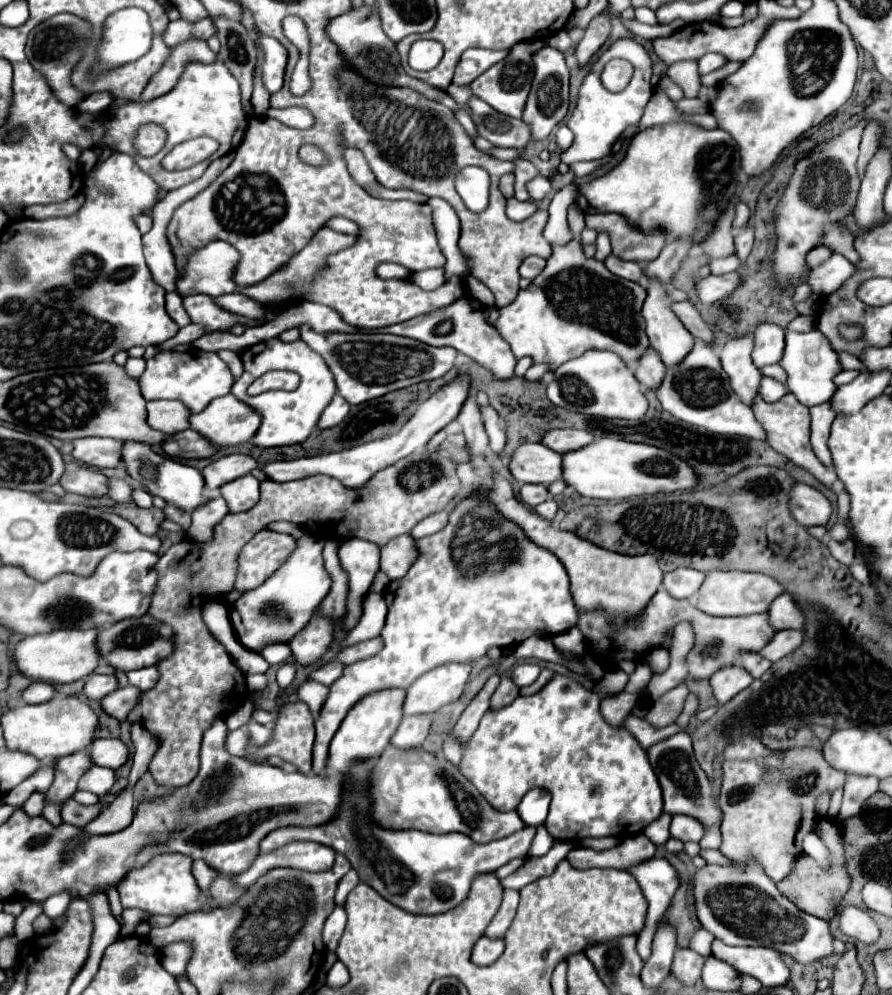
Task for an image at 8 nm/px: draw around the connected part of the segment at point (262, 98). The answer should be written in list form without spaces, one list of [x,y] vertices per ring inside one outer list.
[[[254,75],[254,93],[252,93],[252,105],[254,105],[254,115],[262,117],[270,109],[270,93],[266,93],[260,75]]]

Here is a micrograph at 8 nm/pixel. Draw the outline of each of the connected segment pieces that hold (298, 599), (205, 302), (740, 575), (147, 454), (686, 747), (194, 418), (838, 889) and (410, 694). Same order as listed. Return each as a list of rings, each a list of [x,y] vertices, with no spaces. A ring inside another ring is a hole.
[[[302,535],[300,539],[296,539],[296,549],[288,555],[288,559],[260,587],[242,593],[240,599],[232,605],[230,621],[238,641],[246,649],[260,651],[262,647],[274,641],[288,643],[294,637],[294,633],[298,633],[310,621],[314,609],[326,597],[332,583],[322,561],[324,543],[326,539],[312,535]],[[266,607],[284,611],[286,615],[270,617],[266,615]]]
[[[188,295],[188,297],[184,297],[184,309],[188,311],[188,315],[194,323],[204,325],[210,333],[212,331],[228,331],[234,323],[242,323],[246,327],[256,325],[256,323],[252,323],[244,317],[232,315],[232,313],[216,307],[208,295]]]
[[[710,571],[706,581],[702,583],[696,595],[696,607],[708,615],[728,617],[728,615],[752,615],[752,613],[766,613],[772,601],[786,593],[786,587],[768,577],[764,573],[746,573],[746,571]]]
[[[126,443],[122,449],[122,457],[128,467],[128,473],[136,481],[140,481],[148,489],[150,495],[158,495],[166,503],[192,513],[194,509],[198,509],[210,501],[210,495],[206,493],[206,487],[204,487],[204,477],[198,469],[172,461],[164,455],[158,455],[156,451],[152,451],[148,445],[142,445],[142,443]]]
[[[676,733],[668,739],[658,741],[656,745],[646,749],[650,765],[660,781],[662,793],[664,793],[664,811],[674,815],[674,813],[686,813],[692,815],[696,819],[700,819],[706,827],[714,825],[720,821],[720,809],[714,805],[710,793],[710,779],[706,777],[706,773],[700,769],[698,761],[694,759],[694,751],[692,751],[692,739],[688,733]]]
[[[232,393],[214,399],[204,411],[190,415],[190,429],[214,447],[232,447],[248,441],[260,425],[260,415],[240,403]]]
[[[818,819],[816,829],[818,829],[818,837],[822,839],[822,843],[830,849],[830,869],[822,869],[816,859],[812,859],[810,855],[804,853],[796,859],[792,873],[786,875],[782,881],[778,881],[778,889],[784,897],[794,901],[794,905],[804,909],[806,913],[810,913],[818,919],[830,919],[830,917],[834,917],[842,895],[850,887],[850,877],[848,877],[846,867],[844,867],[844,849],[842,849],[838,827],[828,819]]]
[[[472,661],[446,663],[424,673],[410,689],[406,689],[404,715],[434,713],[442,705],[460,699],[472,671]]]

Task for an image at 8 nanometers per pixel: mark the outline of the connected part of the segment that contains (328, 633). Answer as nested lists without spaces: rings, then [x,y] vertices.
[[[312,617],[312,621],[290,641],[290,649],[298,663],[308,665],[320,659],[332,641],[332,621]]]

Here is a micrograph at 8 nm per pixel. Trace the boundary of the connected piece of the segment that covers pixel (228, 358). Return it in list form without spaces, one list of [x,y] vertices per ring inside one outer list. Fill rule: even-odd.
[[[218,351],[218,357],[222,357],[228,363],[230,371],[234,373],[234,379],[238,379],[242,375],[242,361],[240,361],[238,353],[234,353],[234,351]]]

